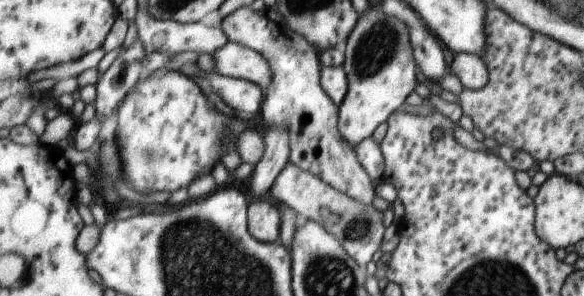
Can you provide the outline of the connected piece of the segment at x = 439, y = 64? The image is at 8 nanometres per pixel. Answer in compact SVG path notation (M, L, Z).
M412 28L414 56L421 72L428 81L442 81L449 70L446 64L446 52L440 46L441 39L436 38L428 28Z

